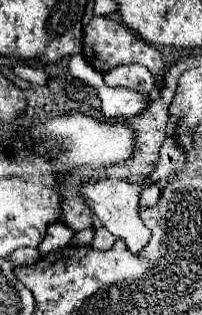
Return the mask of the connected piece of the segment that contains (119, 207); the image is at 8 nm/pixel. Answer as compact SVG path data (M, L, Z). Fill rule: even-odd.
M102 177L98 181L82 181L80 185L80 195L88 203L88 207L98 215L102 225L118 239L124 239L128 243L128 249L132 253L138 253L150 239L150 231L144 227L144 223L138 217L138 197L144 185L138 183L128 183L120 179L110 179Z

